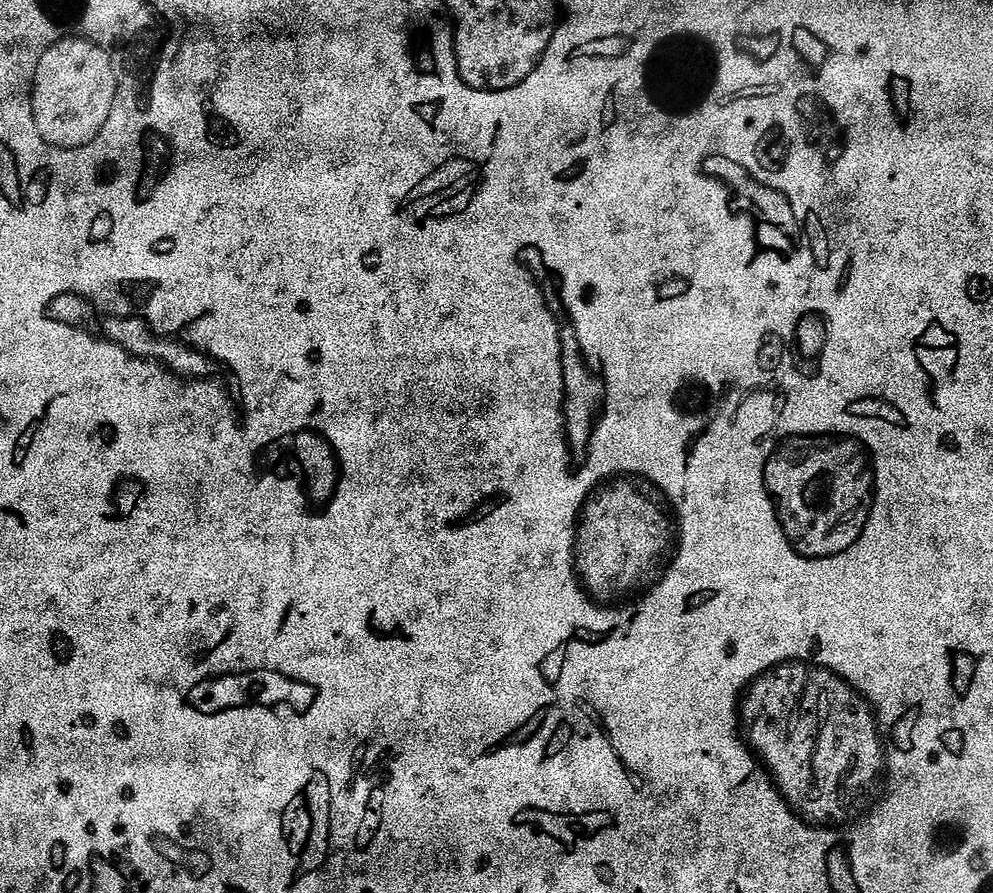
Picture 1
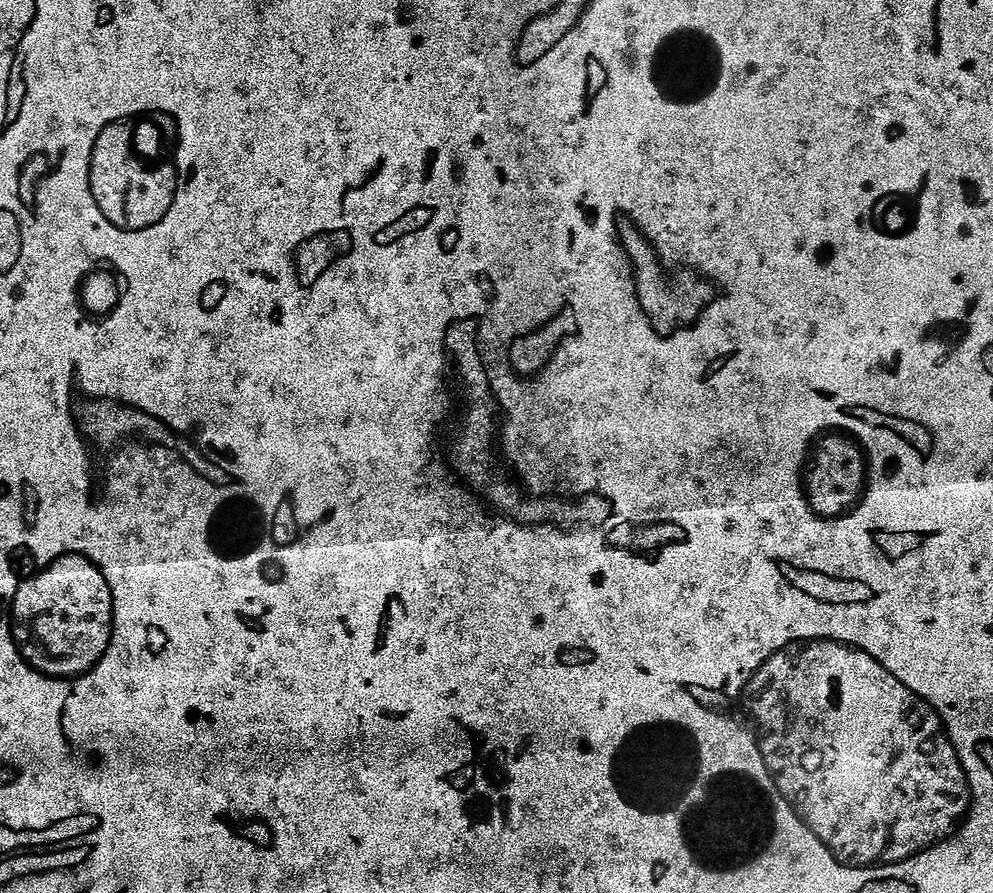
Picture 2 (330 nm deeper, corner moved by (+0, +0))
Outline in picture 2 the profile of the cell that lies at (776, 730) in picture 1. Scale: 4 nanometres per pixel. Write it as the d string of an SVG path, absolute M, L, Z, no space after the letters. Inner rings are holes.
M796 636L796 640L788 640L788 644L780 644L780 648L772 648L772 652L768 652L768 656L764 656L764 660L760 660L760 664L752 668L752 672L748 672L748 680L744 680L744 684L736 688L736 696L728 700L728 708L708 708L708 712L724 712L724 716L728 716L732 724L740 724L740 728L748 732L748 740L752 740L752 748L756 748L756 756L760 756L760 764L764 764L764 776L768 776L768 784L772 784L772 792L776 792L776 800L780 800L780 804L784 804L784 808L792 812L792 820L800 820L800 828L804 828L804 832L808 832L812 840L818 840L820 848L828 852L828 860L832 860L836 868L844 868L844 872L884 872L884 868L894 866L898 862L906 862L911 856L924 852L934 844L941 844L943 840L953 835L972 807L972 791L968 785L966 770L958 758L958 750L952 744L948 733L944 731L944 723L940 721L940 715L932 709L930 702L914 694L914 690L907 688L899 678L894 678L894 674L890 674L890 670L886 670L886 666L882 666L882 662L878 662L877 656L872 656L868 648L860 648L860 644L852 644L852 640L836 640L836 636Z

